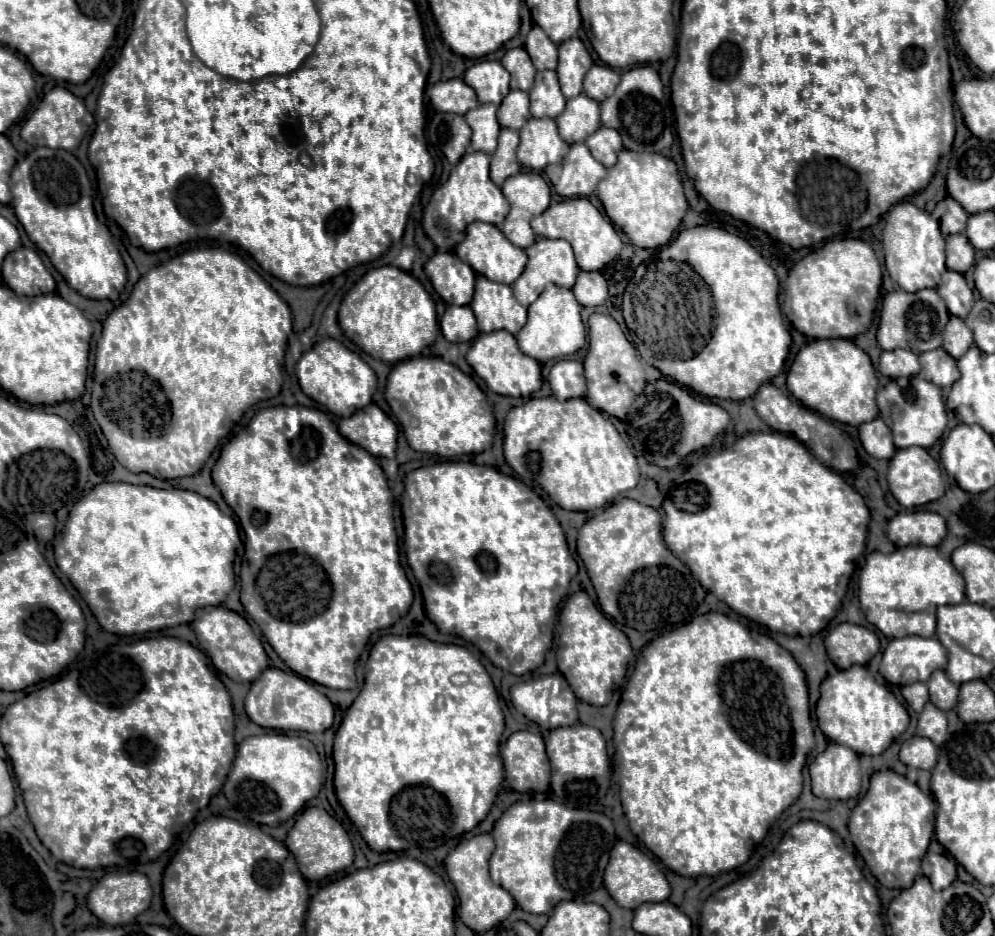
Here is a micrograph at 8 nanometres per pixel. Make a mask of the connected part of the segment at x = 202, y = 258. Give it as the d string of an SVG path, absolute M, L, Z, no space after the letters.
M191 250L185 252L153 270L149 270L141 280L135 284L129 300L115 308L103 322L103 334L97 342L95 352L95 380L103 386L103 398L101 406L103 410L99 414L93 414L99 422L105 438L109 440L109 448L115 454L115 458L133 472L147 472L161 480L173 480L173 478L185 478L197 474L207 458L217 448L219 440L225 438L231 428L241 420L243 412L253 406L259 400L267 400L279 394L283 384L281 364L287 348L287 336L291 332L291 310L289 306L277 296L277 292L253 270L249 268L239 256L227 252L227 250Z

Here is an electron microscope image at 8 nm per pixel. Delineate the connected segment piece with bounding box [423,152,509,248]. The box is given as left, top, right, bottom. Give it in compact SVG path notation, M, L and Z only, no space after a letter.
M467 152L451 170L449 180L433 192L431 202L423 212L423 230L435 242L435 246L453 248L465 238L465 228L471 222L481 220L501 228L507 212L509 204L501 188L489 178L489 156L485 152Z

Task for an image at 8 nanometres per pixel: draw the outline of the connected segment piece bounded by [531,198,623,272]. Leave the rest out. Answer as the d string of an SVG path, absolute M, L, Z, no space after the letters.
M571 198L557 204L551 204L543 214L531 220L531 228L541 238L563 238L573 246L577 264L585 272L601 270L605 264L615 260L623 248L619 234L613 224L587 200L587 198Z

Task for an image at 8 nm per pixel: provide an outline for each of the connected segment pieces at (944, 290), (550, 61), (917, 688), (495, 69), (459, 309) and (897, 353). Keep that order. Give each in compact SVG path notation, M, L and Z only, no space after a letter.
M947 270L941 276L941 284L939 284L937 292L945 300L947 310L953 316L967 318L967 314L969 314L969 310L973 306L973 292L971 292L971 288L967 286L965 278L959 272Z
M533 26L531 32L527 34L525 50L529 52L533 66L537 70L557 68L557 44L551 44L551 40L547 40L547 34L539 26Z
M913 682L913 684L907 684L901 688L901 694L905 698L905 702L915 710L915 712L921 712L925 702L929 700L929 692L927 692L927 686L923 682Z
M483 60L471 66L463 80L475 90L479 102L501 104L509 92L509 72L495 60Z
M449 306L439 324L449 342L471 342L479 334L469 306Z
M891 350L891 352L881 352L881 362L879 362L879 372L889 378L899 378L899 376L915 376L919 374L919 358L911 350Z

